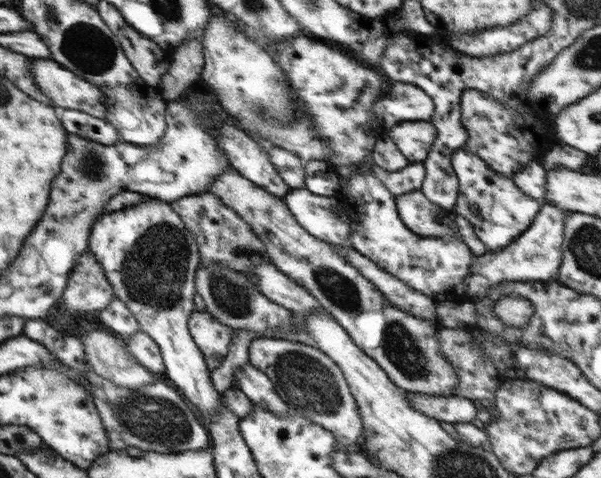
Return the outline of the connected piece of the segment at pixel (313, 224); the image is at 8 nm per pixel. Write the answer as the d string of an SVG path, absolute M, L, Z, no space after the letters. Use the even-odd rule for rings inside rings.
M300 188L291 190L283 201L296 221L316 239L331 245L351 246L348 237L350 228L354 227L352 206L339 195L323 197Z

